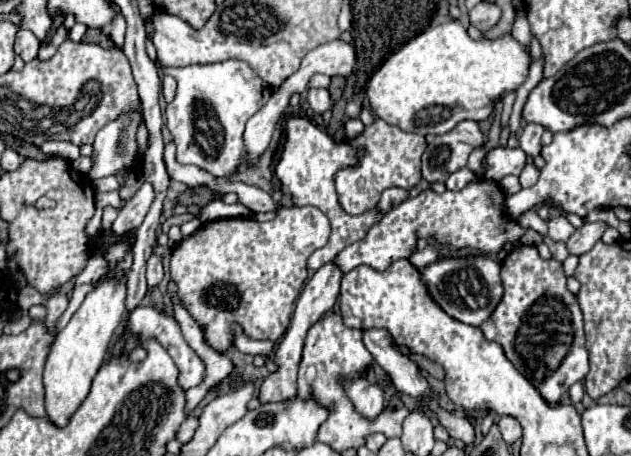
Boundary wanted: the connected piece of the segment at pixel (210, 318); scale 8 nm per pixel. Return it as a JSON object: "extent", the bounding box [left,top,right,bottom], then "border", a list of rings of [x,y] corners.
{"extent":[170,207,330,353],"border":[[[290,207],[280,209],[272,221],[256,221],[252,217],[218,219],[202,223],[200,229],[184,239],[170,255],[170,279],[176,283],[176,293],[184,309],[202,327],[204,341],[218,353],[226,353],[234,345],[232,325],[238,323],[250,339],[278,341],[294,313],[294,303],[308,277],[306,261],[312,251],[326,245],[330,237],[330,221],[316,207]]]}

